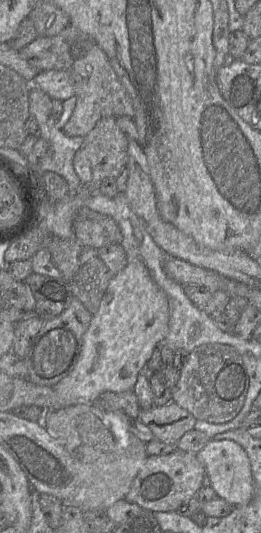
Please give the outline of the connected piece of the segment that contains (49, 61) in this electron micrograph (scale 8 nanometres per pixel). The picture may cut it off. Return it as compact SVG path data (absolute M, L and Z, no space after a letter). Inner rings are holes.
M68 25L56 36L38 36L19 52L39 72L62 70L69 73L77 102L70 119L64 126L64 133L67 136L85 137L104 117L134 118L135 108L132 99L111 66L107 55L92 38L76 27Z

